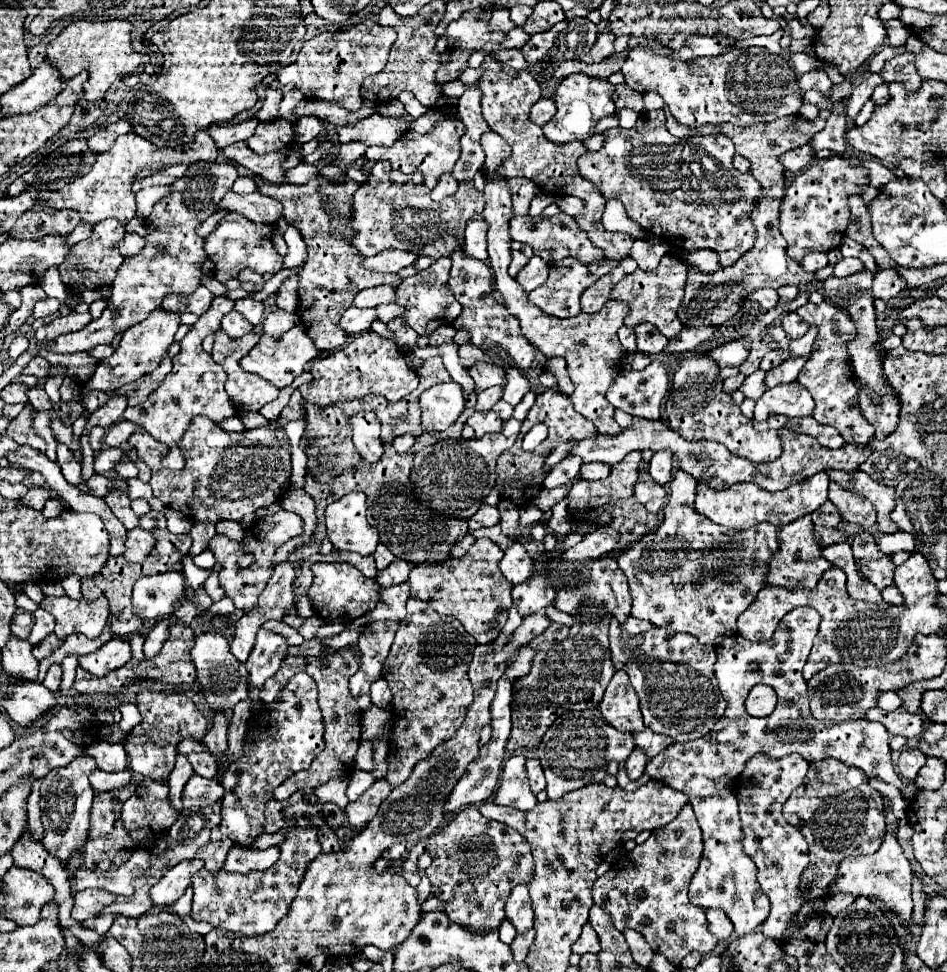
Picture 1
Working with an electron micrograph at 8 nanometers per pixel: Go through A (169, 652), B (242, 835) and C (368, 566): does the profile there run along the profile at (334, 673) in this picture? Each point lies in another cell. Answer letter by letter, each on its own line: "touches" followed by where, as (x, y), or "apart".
A: apart
B: touches (321, 719)
C: apart

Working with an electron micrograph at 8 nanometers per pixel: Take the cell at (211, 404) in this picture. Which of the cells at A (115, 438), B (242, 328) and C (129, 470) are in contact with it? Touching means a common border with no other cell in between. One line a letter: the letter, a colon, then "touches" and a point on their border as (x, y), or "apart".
A: touches (129, 421)
B: touches (223, 316)
C: apart

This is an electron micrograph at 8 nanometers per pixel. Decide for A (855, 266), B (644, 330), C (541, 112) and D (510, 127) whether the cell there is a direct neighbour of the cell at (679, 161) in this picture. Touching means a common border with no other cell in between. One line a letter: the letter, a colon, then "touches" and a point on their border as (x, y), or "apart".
A: apart
B: apart
C: apart
D: touches (588, 179)

